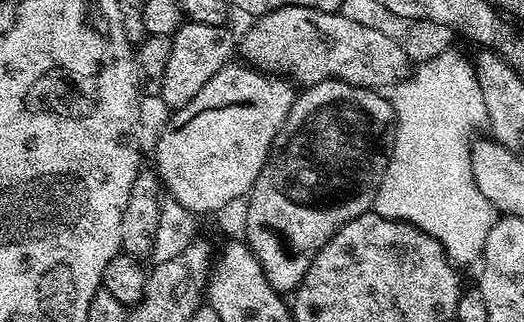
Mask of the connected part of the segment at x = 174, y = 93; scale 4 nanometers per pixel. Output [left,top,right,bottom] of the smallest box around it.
[158,21,237,109]

